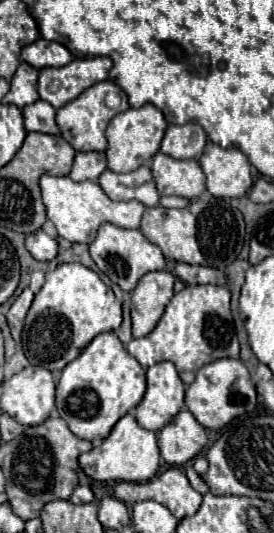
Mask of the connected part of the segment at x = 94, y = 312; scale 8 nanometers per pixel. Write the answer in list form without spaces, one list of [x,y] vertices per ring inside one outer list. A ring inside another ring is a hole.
[[[58,264],[52,272],[46,272],[46,282],[40,288],[40,292],[34,296],[34,302],[28,310],[26,324],[22,330],[22,346],[24,354],[30,364],[40,364],[42,368],[48,368],[50,372],[62,370],[68,362],[72,362],[98,334],[112,332],[122,322],[122,304],[116,300],[110,286],[106,286],[96,272],[82,264]]]

